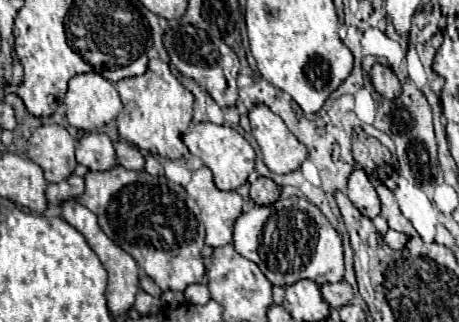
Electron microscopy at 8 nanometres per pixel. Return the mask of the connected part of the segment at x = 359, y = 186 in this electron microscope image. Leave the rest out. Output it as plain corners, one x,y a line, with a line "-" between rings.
356,168
348,180
348,198
360,210
362,216
374,220
380,214
380,200
362,168

